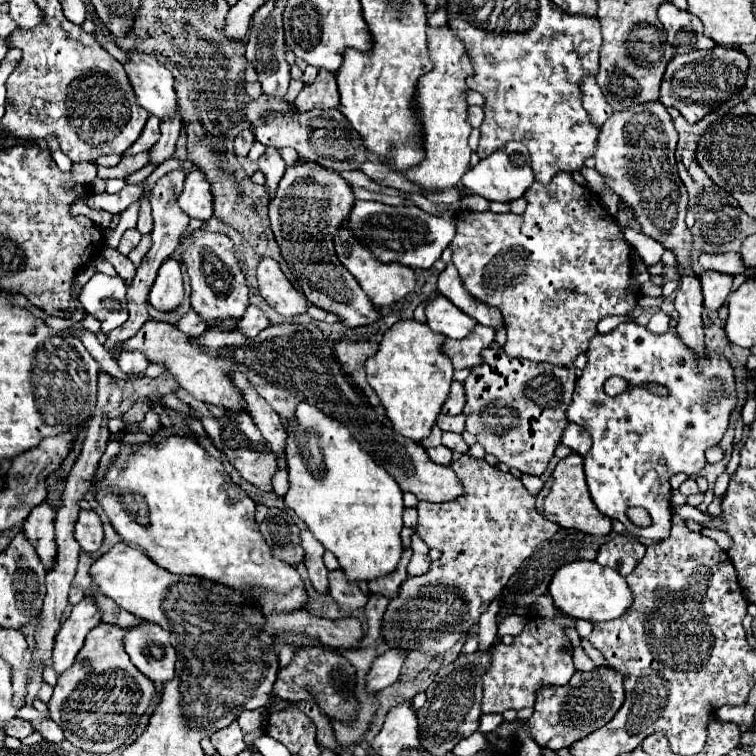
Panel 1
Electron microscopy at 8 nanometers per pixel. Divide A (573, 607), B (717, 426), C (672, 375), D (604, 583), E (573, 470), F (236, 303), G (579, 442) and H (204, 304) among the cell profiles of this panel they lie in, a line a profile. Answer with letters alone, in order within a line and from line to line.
A D
B C
E
F H
G

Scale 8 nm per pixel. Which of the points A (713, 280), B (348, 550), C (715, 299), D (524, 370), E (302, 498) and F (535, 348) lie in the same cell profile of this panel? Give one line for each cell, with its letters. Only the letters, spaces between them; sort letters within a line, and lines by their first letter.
A C
B E
D
F

